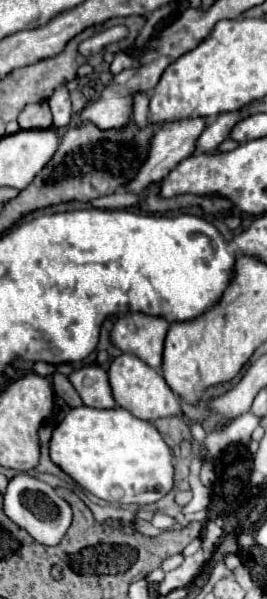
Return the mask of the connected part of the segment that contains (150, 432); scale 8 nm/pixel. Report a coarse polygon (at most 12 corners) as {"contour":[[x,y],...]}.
{"contour":[[71,408],[51,460],[93,496],[149,506],[173,454],[123,408]]}

